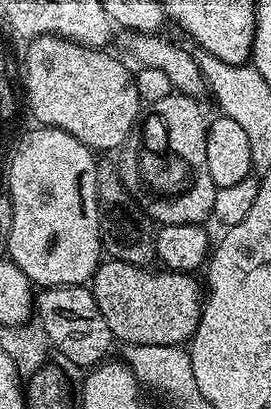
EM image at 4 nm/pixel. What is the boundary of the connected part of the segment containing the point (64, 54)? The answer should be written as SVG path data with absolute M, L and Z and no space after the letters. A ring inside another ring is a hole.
M35 37L27 42L26 47L28 47L28 50L24 53L24 93L28 96L29 111L40 120L37 122L39 122L41 126L50 129L61 129L70 135L74 135L74 139L78 139L78 143L82 143L87 149L93 151L99 151L99 149L112 149L112 151L119 150L120 146L123 145L125 139L132 133L132 130L136 128L142 117L142 102L138 95L138 87L136 86L136 78L133 70L131 68L128 70L118 58L111 57L111 55L108 54L110 52L105 51L103 48L84 46L78 42L71 41L70 38L66 37Z

